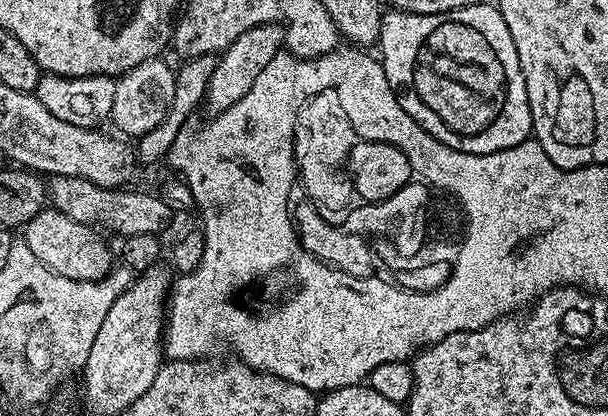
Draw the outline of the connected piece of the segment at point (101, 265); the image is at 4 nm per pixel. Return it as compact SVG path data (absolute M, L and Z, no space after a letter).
M45 208L34 215L22 228L22 240L32 254L54 273L74 281L99 281L114 266L112 254L91 225L76 222L55 208Z

